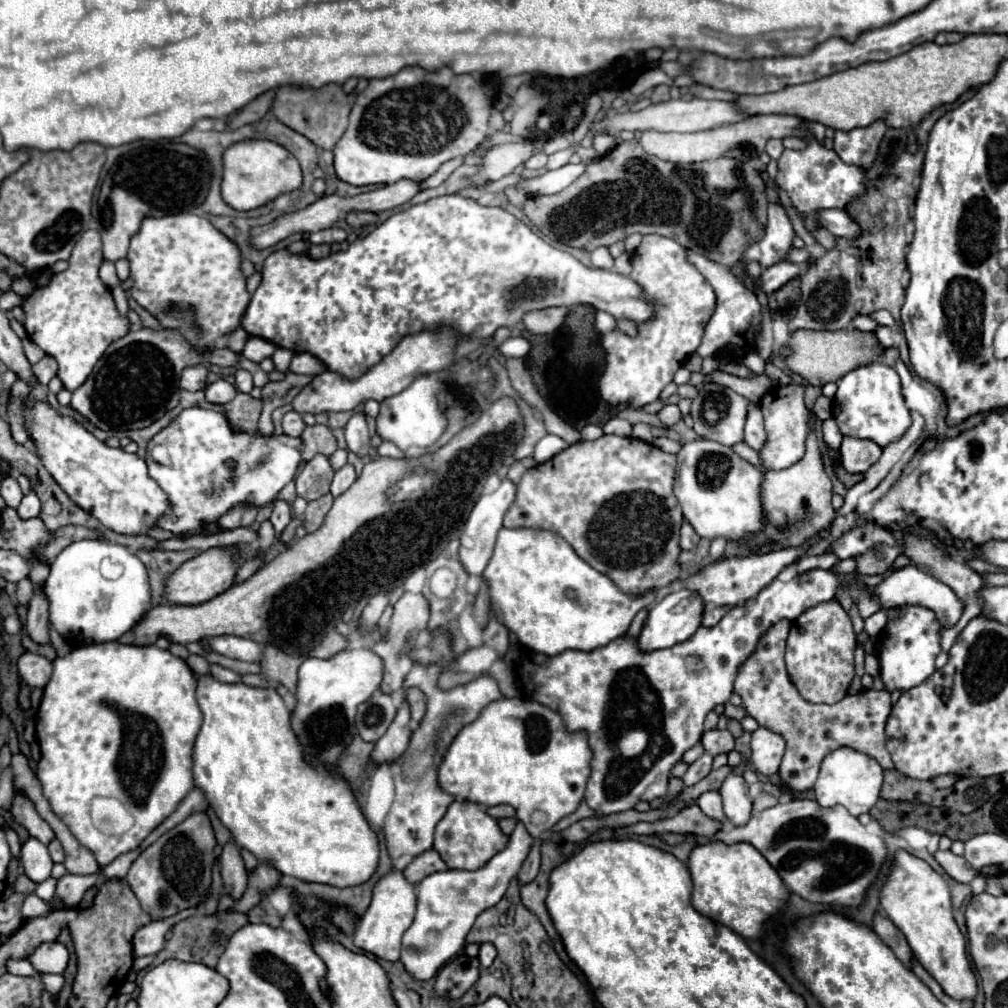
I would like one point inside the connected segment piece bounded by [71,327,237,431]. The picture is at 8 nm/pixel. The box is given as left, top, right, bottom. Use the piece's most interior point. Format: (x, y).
(137, 380)

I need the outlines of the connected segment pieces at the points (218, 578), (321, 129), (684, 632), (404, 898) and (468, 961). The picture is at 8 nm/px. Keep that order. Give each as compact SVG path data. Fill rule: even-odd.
M209 549L189 561L185 561L185 565L181 565L175 573L171 573L165 579L165 593L163 593L163 601L171 603L171 605L199 605L205 603L217 595L221 595L223 591L227 591L233 585L235 579L235 571L239 567L237 561L237 553L235 551L227 551L227 549Z
M283 85L277 91L277 97L275 97L271 111L277 115L277 119L281 123L299 131L301 135L311 139L317 147L331 149L341 139L341 133L345 133L345 129L347 129L349 113L351 113L355 99L357 99L355 91L345 93L343 85L327 85L321 89Z
M679 589L675 593L669 593L661 603L657 603L651 609L649 619L643 625L641 635L639 635L639 647L643 651L653 651L653 649L673 647L673 645L689 639L701 627L703 609L705 609L705 603L701 601L701 595L693 593L691 589Z
M391 869L373 887L371 905L365 911L365 915L361 917L361 921L355 929L355 945L359 949L363 949L365 953L373 953L373 955L383 957L387 961L397 961L399 959L399 949L401 949L401 935L413 923L415 905L417 905L415 885L405 879L403 871Z
M465 953L457 955L441 967L437 973L435 991L445 999L459 999L479 977L479 959L467 957Z

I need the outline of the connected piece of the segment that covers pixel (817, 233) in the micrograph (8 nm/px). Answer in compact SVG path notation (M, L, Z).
M817 227L817 229L813 229L813 231L811 231L811 235L813 235L813 237L815 237L815 241L817 241L819 245L823 245L825 249L833 249L833 247L835 247L835 237L833 237L827 229Z

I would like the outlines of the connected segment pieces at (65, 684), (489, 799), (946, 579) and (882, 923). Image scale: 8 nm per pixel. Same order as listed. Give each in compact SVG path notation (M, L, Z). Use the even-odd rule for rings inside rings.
M93 643L71 649L53 661L53 675L43 689L35 725L41 745L37 777L43 793L57 817L85 845L101 867L109 865L121 853L137 849L139 843L163 823L193 789L193 743L201 729L201 709L195 699L195 677L189 665L155 645L121 645ZM93 797L115 797L133 817L133 825L123 833L101 831L91 819Z
M503 697L489 703L473 723L465 725L457 733L457 737L447 747L447 753L443 755L443 761L437 769L437 785L445 793L453 797L461 797L465 801L473 801L473 803L481 803L489 807L507 803L517 809L517 819L525 823L527 831L535 839L529 851L529 857L525 859L519 871L519 883L525 885L533 881L539 873L539 859L541 859L539 849L541 849L541 837L545 835L545 831L549 831L565 815L573 813L583 801L585 783L591 773L589 763L591 763L591 749L587 743L587 735L583 731L569 733L559 713L551 711L549 707L533 699L521 701L519 697L513 697L513 699Z
M907 533L907 535L903 537L903 541L901 541L901 549L903 549L903 555L905 555L905 557L909 557L915 565L925 567L925 569L929 571L929 575L933 575L933 577L939 579L941 583L949 583L949 587L955 591L955 595L957 595L961 601L965 601L965 605L967 605L965 611L963 611L963 615L961 615L961 619L957 621L957 625L955 625L953 629L945 629L945 631L941 633L941 647L943 647L943 651L949 651L949 649L953 647L955 639L959 637L961 629L965 629L965 625L967 625L973 617L981 615L981 589L987 587L985 581L981 581L983 575L977 573L977 571L973 571L967 563L955 561L955 559L949 557L943 549L935 547L929 539L919 537L919 535L915 535L915 533Z
M877 911L877 913L873 915L873 929L875 929L875 933L897 953L897 957L899 957L907 967L911 967L913 951L911 951L907 939L903 937L903 933L901 933L881 911Z

